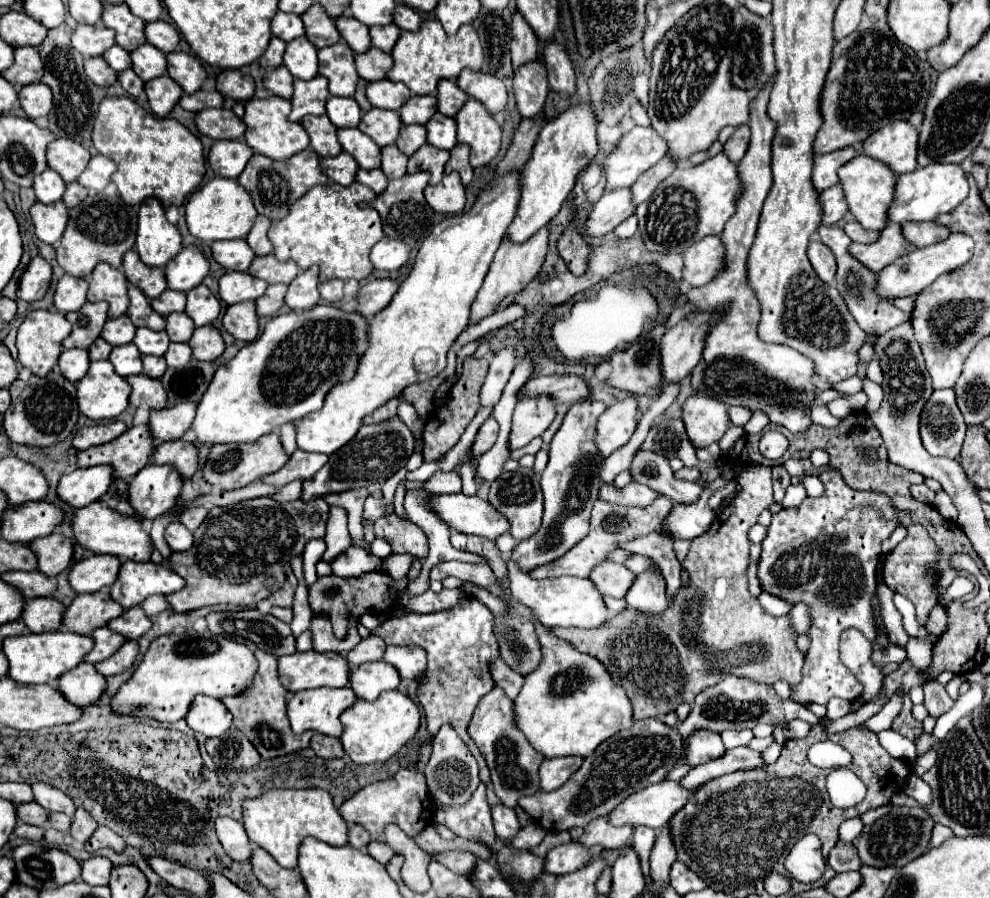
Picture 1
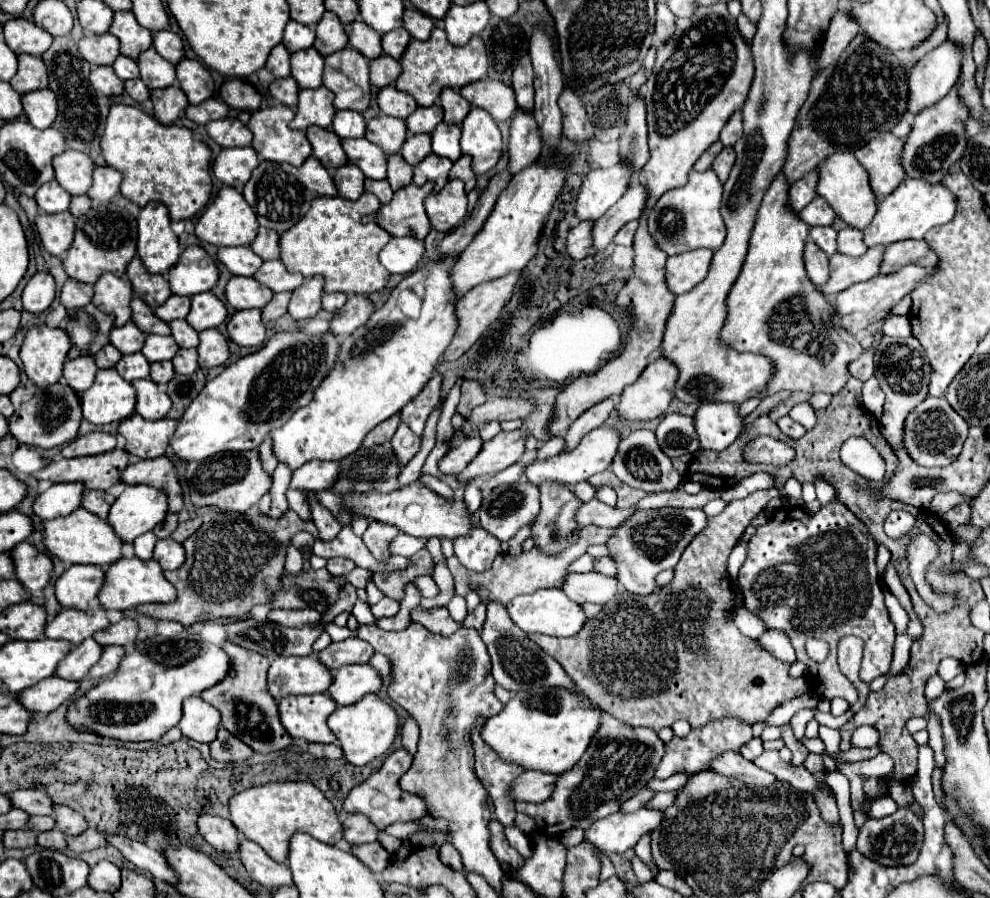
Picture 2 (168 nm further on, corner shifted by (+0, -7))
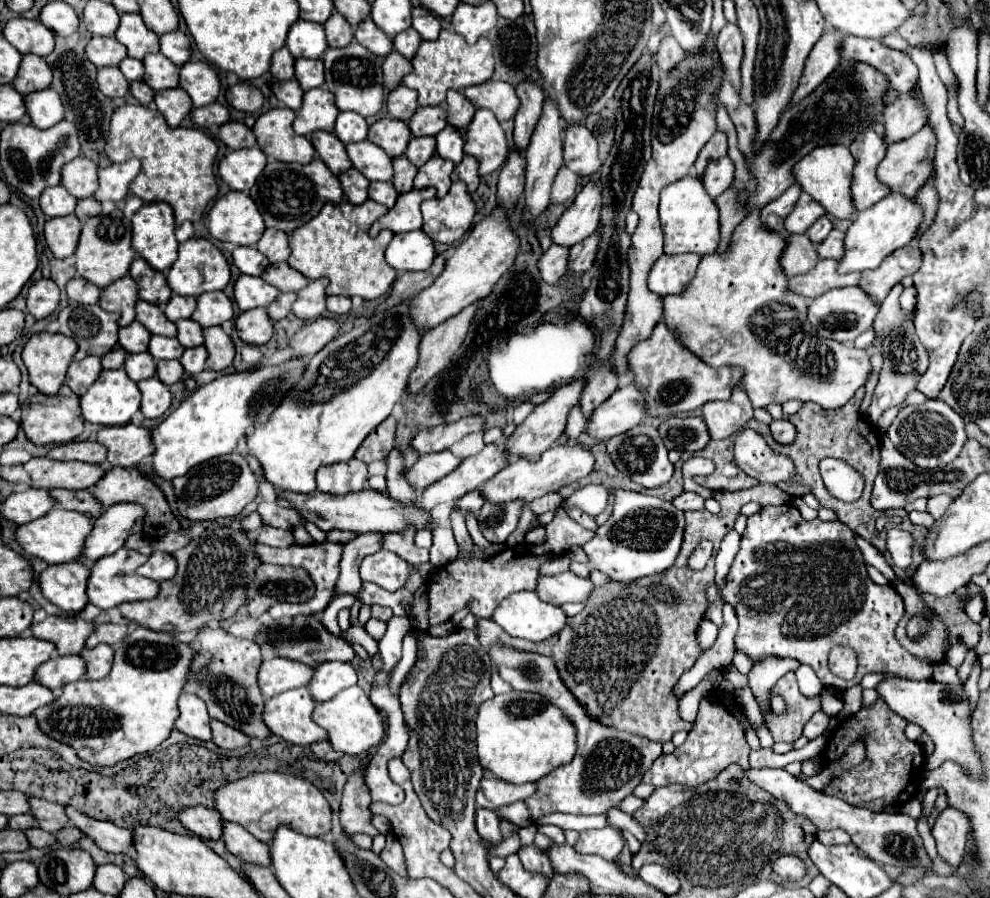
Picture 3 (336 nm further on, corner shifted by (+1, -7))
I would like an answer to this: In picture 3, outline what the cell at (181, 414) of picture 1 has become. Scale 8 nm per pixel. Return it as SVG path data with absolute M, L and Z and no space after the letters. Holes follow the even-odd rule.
M123 424L123 426L107 426L97 432L97 442L107 446L107 460L111 466L133 468L155 452L155 444L151 442L151 430L145 426Z

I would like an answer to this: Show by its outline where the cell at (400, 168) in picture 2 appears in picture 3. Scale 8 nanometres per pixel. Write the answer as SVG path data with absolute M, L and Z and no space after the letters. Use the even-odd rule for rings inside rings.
M405 156L393 158L393 170L395 170L395 174L393 174L391 182L393 182L395 190L397 192L409 192L409 190L413 190L413 178L415 178L417 168Z

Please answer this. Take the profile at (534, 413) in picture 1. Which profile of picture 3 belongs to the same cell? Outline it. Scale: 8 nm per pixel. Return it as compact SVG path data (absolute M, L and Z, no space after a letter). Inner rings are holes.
M485 444L479 454L465 458L461 466L455 468L451 474L425 488L421 496L421 506L425 510L431 510L435 504L441 502L455 504L455 500L459 500L471 490L477 490L483 482L487 482L491 476L495 476L495 472L503 470L507 464L509 454L499 448L499 444Z

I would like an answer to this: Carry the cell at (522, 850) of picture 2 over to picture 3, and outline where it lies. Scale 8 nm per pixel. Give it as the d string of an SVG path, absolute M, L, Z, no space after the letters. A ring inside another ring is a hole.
M529 844L529 846L521 846L517 854L521 858L523 868L527 868L529 872L543 872L551 880L551 876L553 876L551 862L543 850L539 850L535 844Z

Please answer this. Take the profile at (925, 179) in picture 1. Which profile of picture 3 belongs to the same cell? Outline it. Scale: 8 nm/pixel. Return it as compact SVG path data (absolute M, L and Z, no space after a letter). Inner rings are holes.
M893 192L857 214L845 236L845 256L839 262L839 272L865 272L877 268L893 250L911 244L923 224L923 208L915 200Z

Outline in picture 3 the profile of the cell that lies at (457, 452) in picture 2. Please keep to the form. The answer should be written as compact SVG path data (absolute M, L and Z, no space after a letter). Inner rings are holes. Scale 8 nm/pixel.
M451 450L423 454L423 458L419 458L419 462L411 470L405 470L405 476L415 490L423 490L433 482L441 480L443 476L447 476L459 464L461 458L457 458Z

